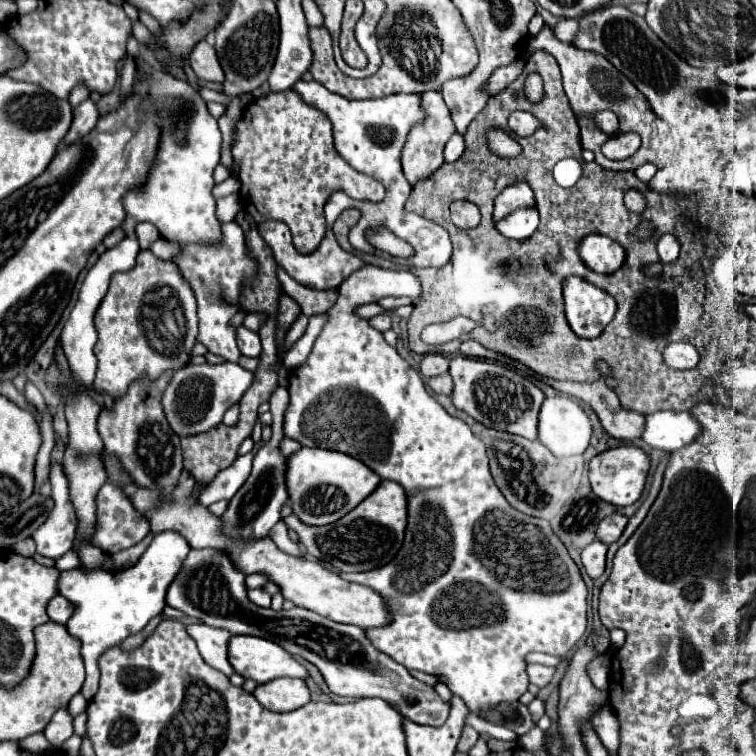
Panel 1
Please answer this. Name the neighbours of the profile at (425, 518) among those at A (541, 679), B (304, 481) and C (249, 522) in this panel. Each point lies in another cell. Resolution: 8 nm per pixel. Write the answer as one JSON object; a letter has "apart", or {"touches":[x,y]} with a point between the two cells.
{"A":{"touches":[527,674]},"B":{"touches":[349,455]},"C":{"touches":[285,410]}}

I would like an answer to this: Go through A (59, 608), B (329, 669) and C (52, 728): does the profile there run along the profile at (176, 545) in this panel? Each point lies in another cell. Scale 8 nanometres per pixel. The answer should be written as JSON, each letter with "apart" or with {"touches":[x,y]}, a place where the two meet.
{"A":{"touches":[71,605]},"B":{"touches":[175,576]},"C":{"touches":[69,711]}}

